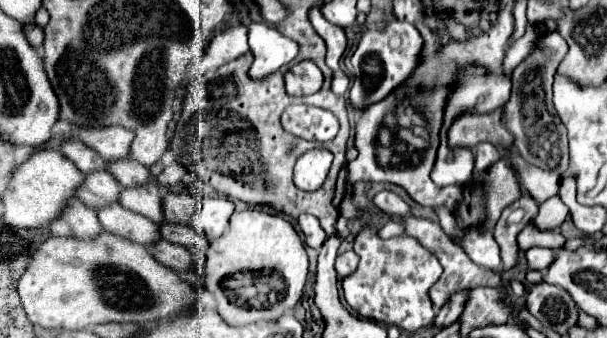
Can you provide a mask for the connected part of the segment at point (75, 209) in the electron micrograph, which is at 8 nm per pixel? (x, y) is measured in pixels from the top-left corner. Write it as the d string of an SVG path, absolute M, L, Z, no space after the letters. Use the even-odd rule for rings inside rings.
M71 197L65 211L49 225L49 231L59 237L93 237L101 231L101 223L95 209L87 207L77 197Z

